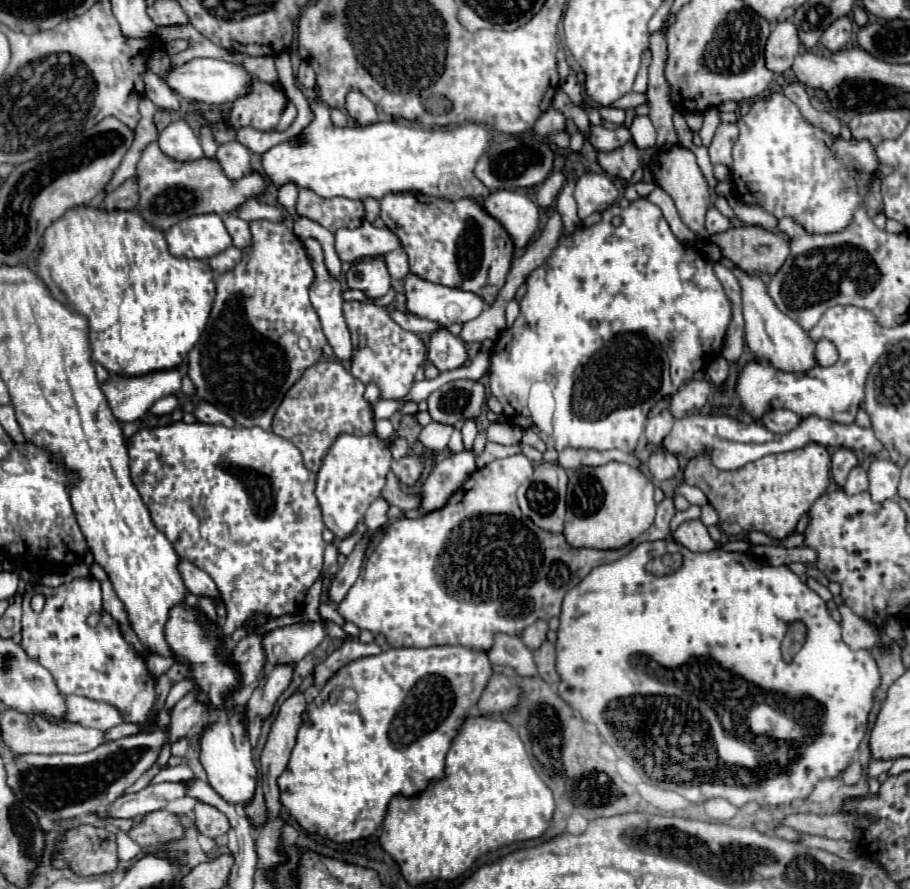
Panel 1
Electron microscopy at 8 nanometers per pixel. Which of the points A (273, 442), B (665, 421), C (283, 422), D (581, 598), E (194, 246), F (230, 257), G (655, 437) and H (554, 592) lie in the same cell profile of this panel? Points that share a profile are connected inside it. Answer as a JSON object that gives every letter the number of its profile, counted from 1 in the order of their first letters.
{"A":1,"B":2,"C":3,"D":4,"E":5,"F":6,"G":2,"H":7}

